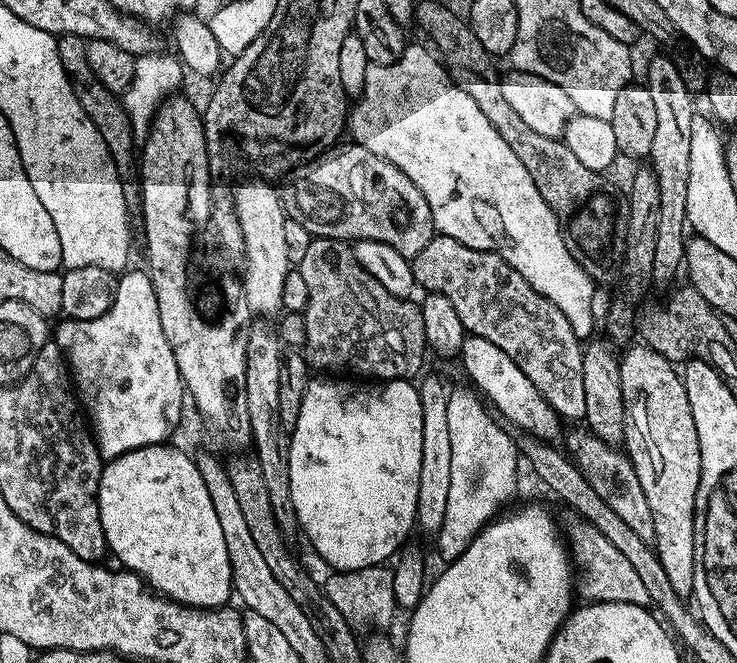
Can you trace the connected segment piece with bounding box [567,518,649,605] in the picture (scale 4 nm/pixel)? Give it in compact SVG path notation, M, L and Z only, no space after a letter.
M576 518L573 521L568 528L567 539L570 541L570 559L578 573L579 595L581 592L584 595L583 599L588 602L601 600L647 605L649 599L646 586L642 586L634 566L630 566L630 561L608 541L606 534L602 534L587 520Z

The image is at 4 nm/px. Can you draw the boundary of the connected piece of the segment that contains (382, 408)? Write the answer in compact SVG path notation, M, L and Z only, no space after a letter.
M312 378L302 398L302 410L298 410L298 422L290 429L288 442L290 458L290 498L294 502L296 523L302 536L312 543L312 548L338 572L353 572L384 564L401 551L404 539L416 528L418 506L418 470L422 470L422 398L419 387L412 380L386 380L383 382L353 382L348 378Z

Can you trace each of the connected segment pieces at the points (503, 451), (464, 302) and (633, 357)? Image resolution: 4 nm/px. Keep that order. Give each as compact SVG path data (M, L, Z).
M453 387L448 394L448 401L446 402L446 419L450 425L450 495L448 498L448 504L446 506L446 522L442 526L438 537L438 543L440 543L440 552L447 558L455 558L460 556L466 550L466 546L470 543L484 527L491 524L493 520L497 519L500 507L511 498L516 492L516 460L518 464L518 453L516 451L516 443L508 436L508 428L502 426L499 428L496 425L497 417L493 415L491 411L486 407L485 401L481 399L479 395L471 387L468 388L455 388Z
M433 235L432 241L417 256L411 257L410 263L416 283L421 289L424 287L424 290L428 292L437 292L446 298L450 298L455 312L458 313L458 318L462 318L462 326L465 333L486 338L486 342L494 342L494 346L498 346L498 350L510 354L510 358L514 358L518 370L522 370L522 374L526 374L526 378L530 378L530 382L534 382L534 386L538 386L542 398L546 398L546 402L554 409L557 416L563 418L565 421L576 420L572 422L580 422L584 420L584 415L586 414L586 386L582 386L582 358L584 357L582 342L574 334L574 330L570 326L566 314L562 314L562 310L558 310L558 306L554 306L554 302L550 302L550 298L538 294L538 290L534 290L534 286L530 286L530 282L526 282L526 278L522 278L522 274L518 274L518 270L514 270L514 266L510 266L510 262L506 262L497 252L474 250L470 246L466 246L449 236Z
M643 342L622 352L620 373L628 414L623 443L654 514L656 557L670 577L674 594L688 598L694 590L694 518L702 454L684 377L677 365Z

